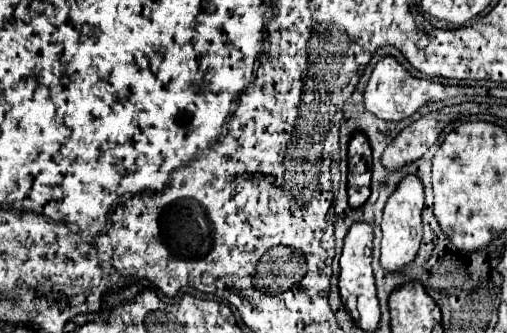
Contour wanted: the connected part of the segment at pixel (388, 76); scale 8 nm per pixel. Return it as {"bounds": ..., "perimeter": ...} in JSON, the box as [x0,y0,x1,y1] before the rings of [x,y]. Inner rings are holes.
{"bounds":[363,56,465,120],"perimeter":[[[381,56],[381,60],[375,64],[375,68],[371,72],[371,78],[367,82],[363,96],[365,96],[365,108],[369,112],[373,112],[375,116],[381,116],[383,120],[403,120],[403,118],[409,118],[411,114],[415,114],[427,102],[445,100],[445,98],[451,98],[451,96],[457,96],[463,92],[465,92],[465,88],[461,88],[461,86],[443,86],[433,80],[415,78],[401,66],[401,62],[395,56]]]}

